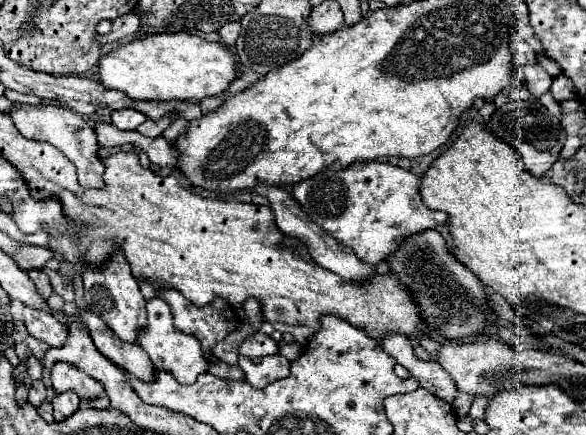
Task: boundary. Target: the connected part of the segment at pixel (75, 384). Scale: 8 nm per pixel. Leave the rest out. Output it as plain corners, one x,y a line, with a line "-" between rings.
56,361
50,375
52,375
52,385
58,393
74,391
80,399
94,399
100,397
104,391
96,379
90,379
86,373
82,373
78,367
66,361

